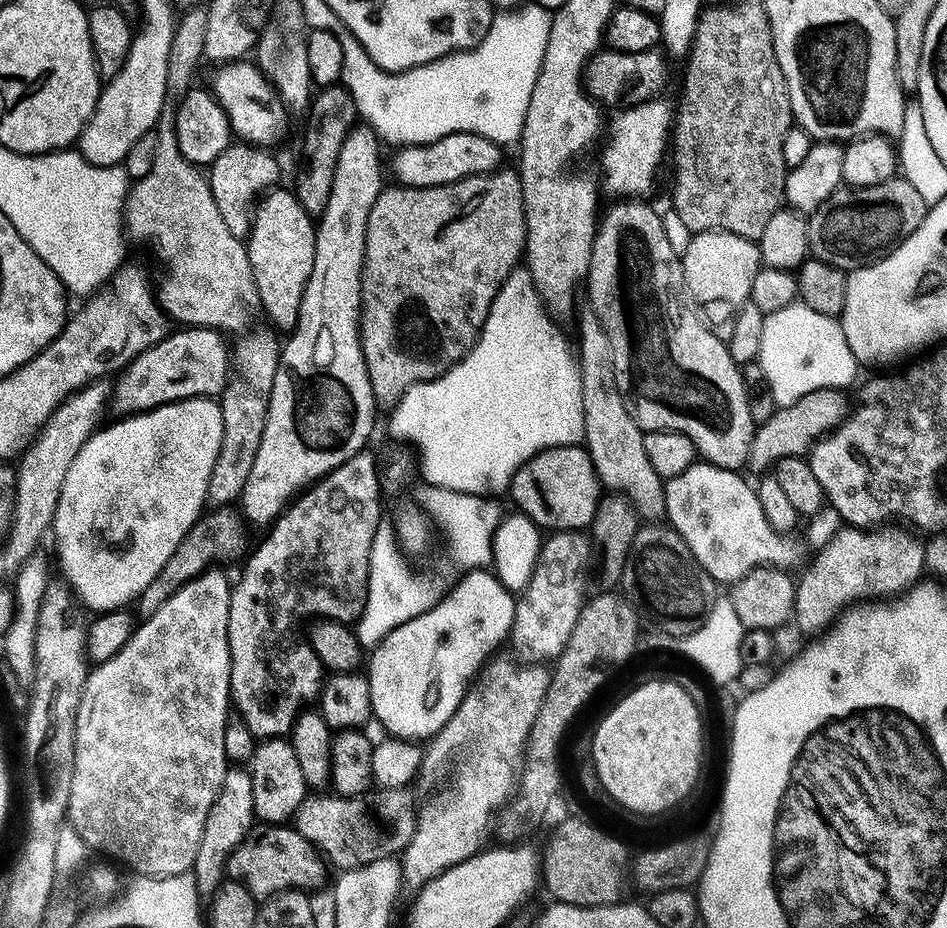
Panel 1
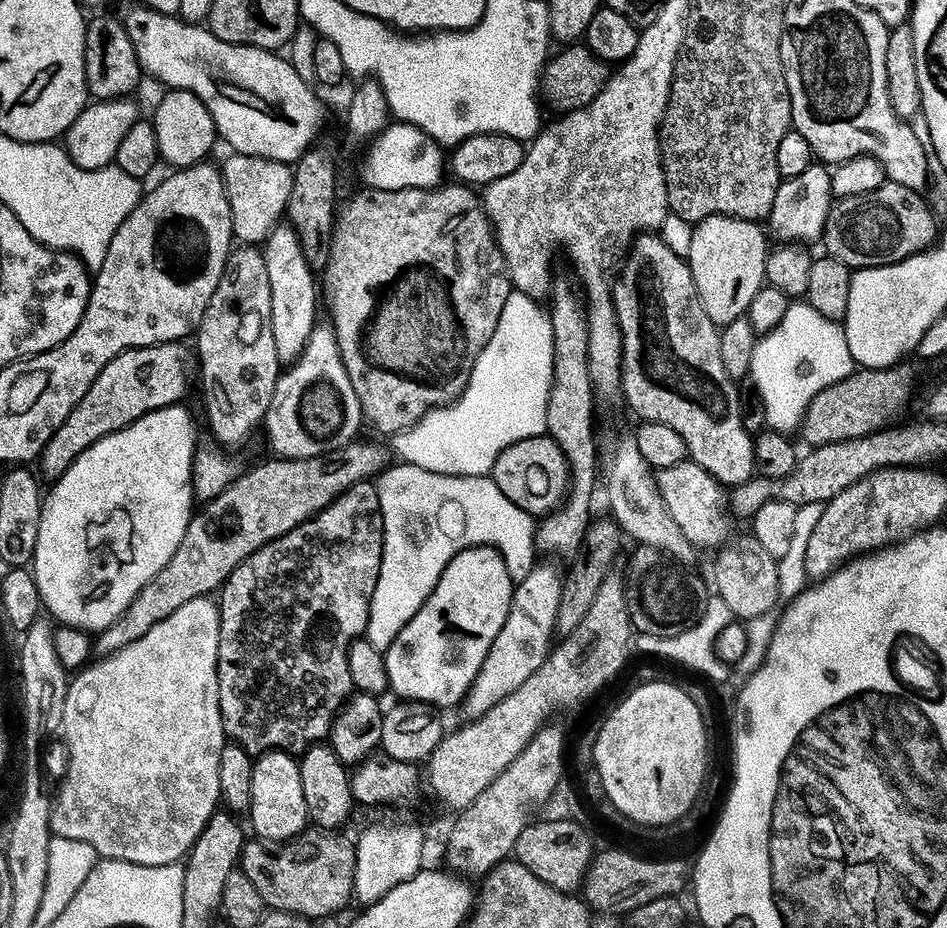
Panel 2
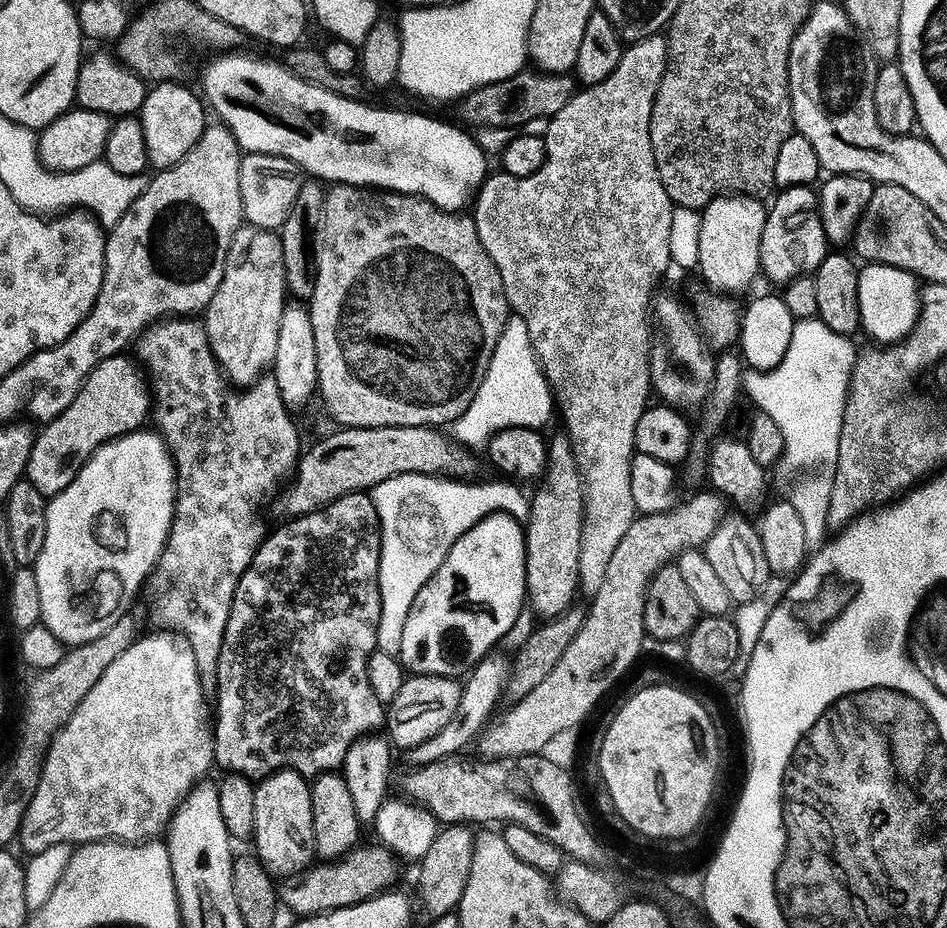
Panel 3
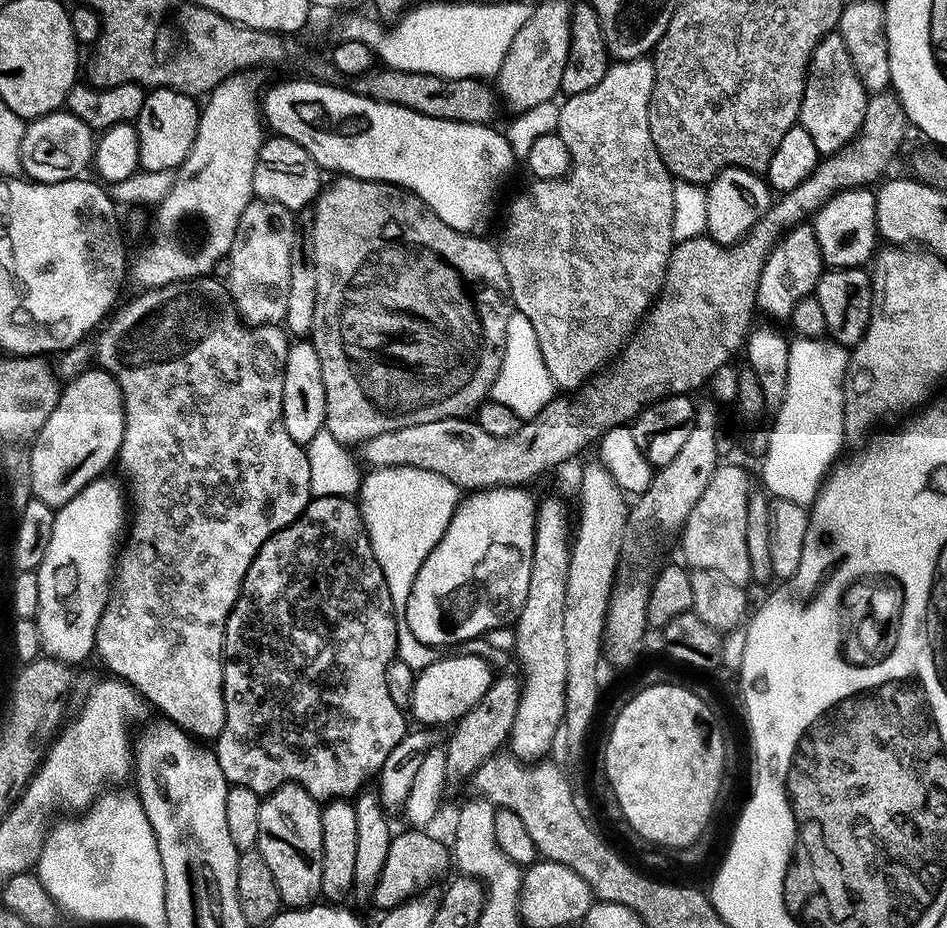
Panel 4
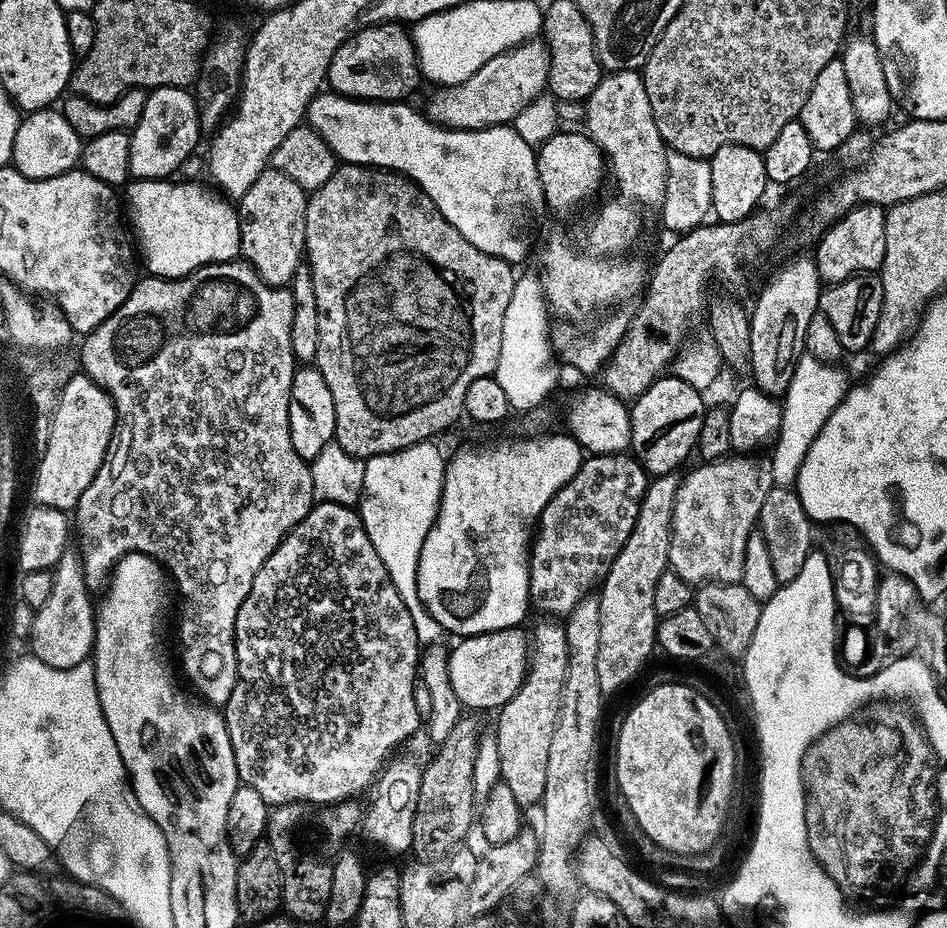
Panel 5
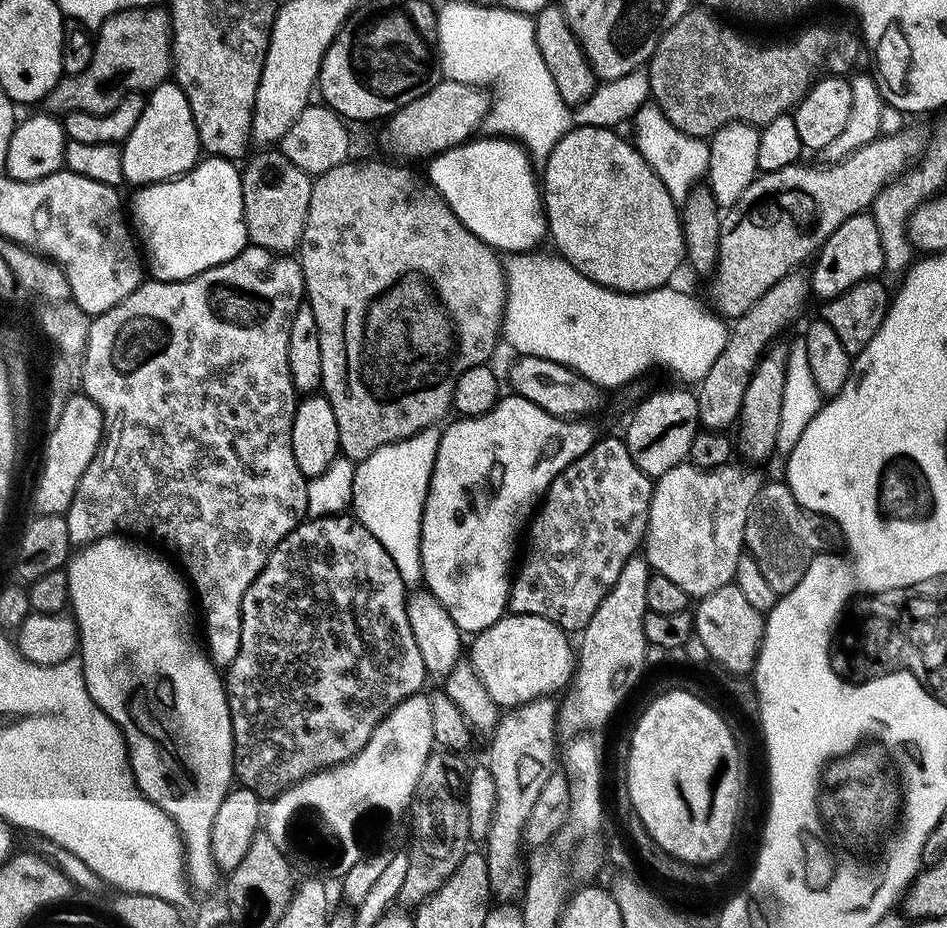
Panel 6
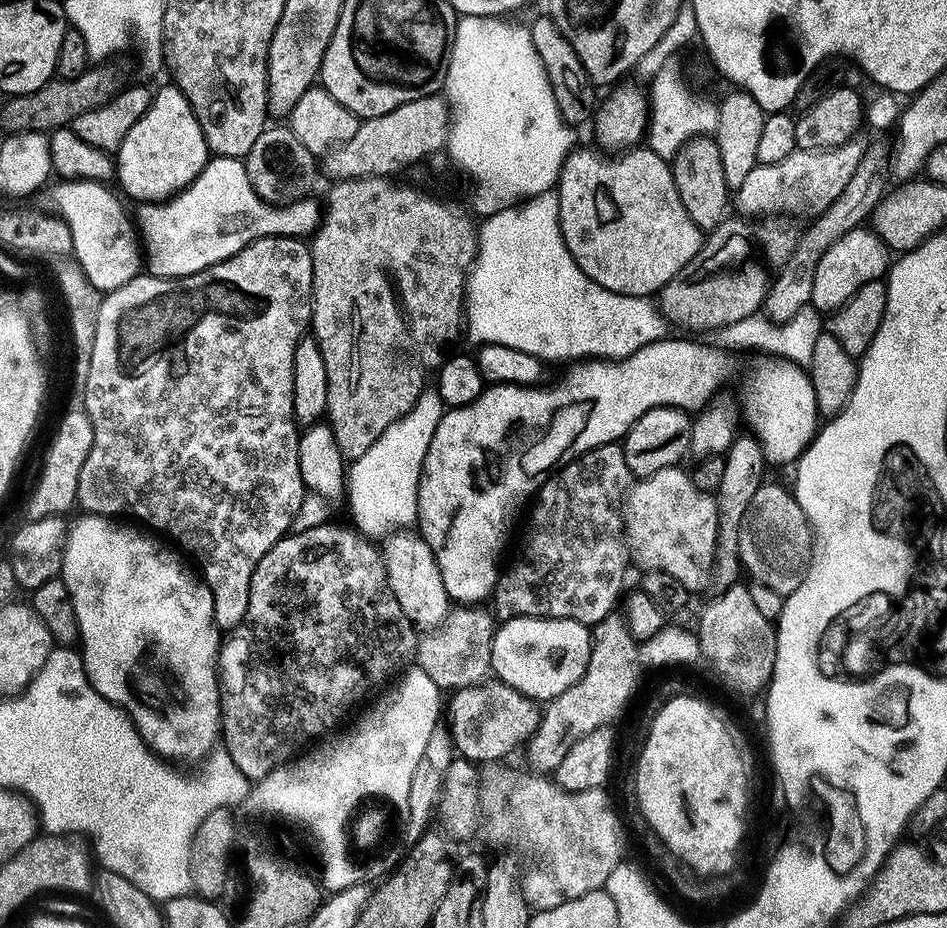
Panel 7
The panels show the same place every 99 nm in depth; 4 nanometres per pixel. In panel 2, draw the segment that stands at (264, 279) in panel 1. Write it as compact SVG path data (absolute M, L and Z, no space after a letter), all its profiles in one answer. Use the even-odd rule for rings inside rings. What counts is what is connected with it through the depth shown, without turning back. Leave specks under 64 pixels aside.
M287 223L277 224L276 229L264 241L262 251L266 262L266 274L270 277L270 330L274 334L274 350L278 350L281 365L287 366L300 357L306 342L310 342L310 334L318 326L318 280L312 267L306 262L300 245L300 235Z

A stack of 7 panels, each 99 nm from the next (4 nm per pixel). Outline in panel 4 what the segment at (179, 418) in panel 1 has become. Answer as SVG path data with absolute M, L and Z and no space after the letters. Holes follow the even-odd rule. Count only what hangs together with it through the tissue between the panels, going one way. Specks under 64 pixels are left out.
M109 478L92 480L70 502L55 509L54 530L50 534L50 546L46 546L46 558L42 558L36 569L38 578L38 610L35 614L36 629L40 635L40 647L53 660L76 666L79 660L93 655L96 646L96 631L110 595L110 581L114 576L114 565L118 560L116 539L126 528L126 496Z

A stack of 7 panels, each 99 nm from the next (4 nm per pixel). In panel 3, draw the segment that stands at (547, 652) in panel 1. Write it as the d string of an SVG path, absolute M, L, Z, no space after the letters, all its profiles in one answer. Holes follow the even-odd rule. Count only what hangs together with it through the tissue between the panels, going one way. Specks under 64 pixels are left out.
M489 654L485 656L483 660L477 662L475 668L471 669L470 675L463 681L458 710L454 710L452 720L446 722L446 726L442 726L442 730L438 730L438 734L434 734L434 738L426 738L426 742L407 749L406 756L408 756L410 762L409 765L429 764L435 760L442 760L446 756L463 753L463 748L470 742L472 744L480 736L489 723L492 716L490 714L496 703L499 702L500 696L502 700L505 695L508 682L509 661L496 655Z

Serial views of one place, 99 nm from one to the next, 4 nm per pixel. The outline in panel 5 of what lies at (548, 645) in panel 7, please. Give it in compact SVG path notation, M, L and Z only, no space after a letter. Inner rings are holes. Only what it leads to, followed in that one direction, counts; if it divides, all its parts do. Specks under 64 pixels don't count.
M523 627L503 628L497 632L483 632L480 636L466 636L448 654L450 686L461 705L468 708L498 710L520 688L530 659L530 640Z

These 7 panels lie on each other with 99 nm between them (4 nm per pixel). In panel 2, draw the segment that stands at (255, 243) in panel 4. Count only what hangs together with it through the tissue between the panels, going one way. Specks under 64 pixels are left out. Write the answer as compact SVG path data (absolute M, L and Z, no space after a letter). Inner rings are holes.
M236 246L228 256L228 264L224 268L222 278L218 282L218 290L214 290L214 298L206 306L202 314L202 322L194 333L194 352L200 355L200 380L204 383L204 408L208 414L208 424L212 427L212 434L216 438L215 443L225 449L236 448L239 444L244 444L252 436L252 431L256 427L265 423L268 415L268 407L274 398L274 386L278 382L282 371L282 365L278 358L278 350L274 350L274 334L270 330L270 277L266 274L266 262L264 253L256 246Z

